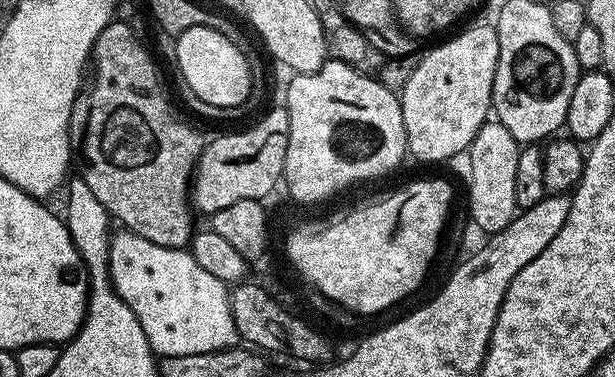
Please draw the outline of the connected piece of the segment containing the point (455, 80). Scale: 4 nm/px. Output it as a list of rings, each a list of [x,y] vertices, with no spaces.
[[[494,26],[467,27],[460,35],[445,40],[440,47],[433,48],[431,52],[428,50],[424,54],[423,60],[401,92],[410,158],[420,159],[423,163],[443,163],[462,151],[464,154],[470,148],[473,137],[477,137],[477,133],[483,128],[483,124],[488,122],[493,111],[491,94],[497,73],[498,56],[499,33]]]

